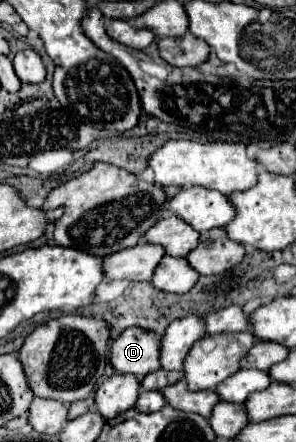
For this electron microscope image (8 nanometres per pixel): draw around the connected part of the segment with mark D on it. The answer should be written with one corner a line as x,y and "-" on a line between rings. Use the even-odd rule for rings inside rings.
126,328
110,348
110,364
118,374
144,378
158,370
158,336
142,328

